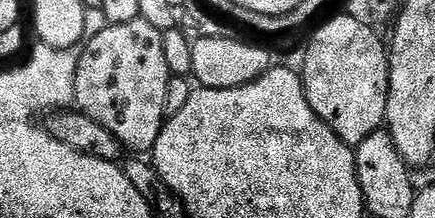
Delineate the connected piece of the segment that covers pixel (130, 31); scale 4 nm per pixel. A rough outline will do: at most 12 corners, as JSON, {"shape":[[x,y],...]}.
{"shape":[[142,18],[88,36],[76,110],[152,152],[171,78]]}

